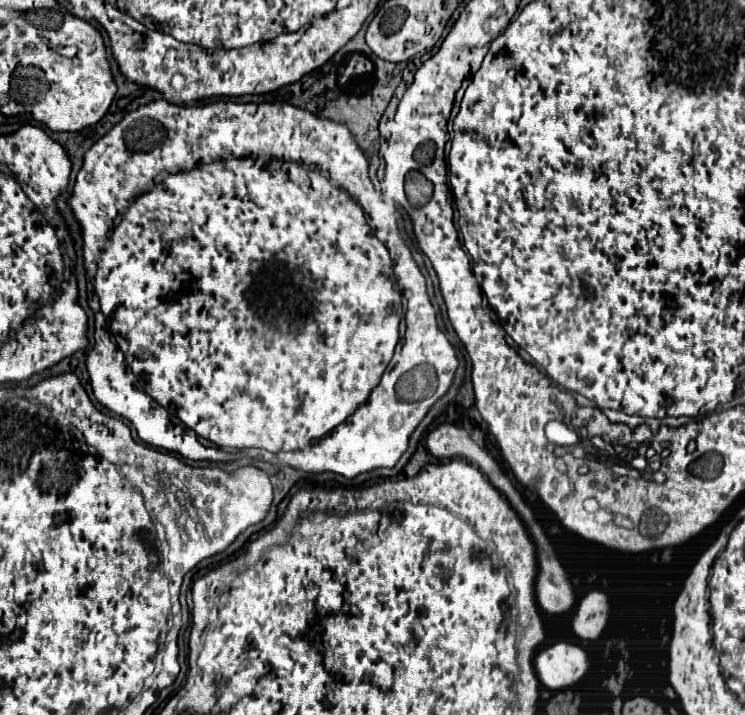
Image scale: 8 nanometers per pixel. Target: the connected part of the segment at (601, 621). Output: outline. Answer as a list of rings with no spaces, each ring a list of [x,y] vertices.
[[[592,590],[580,600],[572,618],[572,630],[578,638],[596,640],[604,632],[608,618],[610,598],[602,590]]]

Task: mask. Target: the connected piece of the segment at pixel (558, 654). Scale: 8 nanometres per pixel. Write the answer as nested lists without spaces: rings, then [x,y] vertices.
[[[556,642],[542,648],[534,658],[538,680],[550,690],[566,690],[578,684],[592,668],[584,648],[570,642]]]

